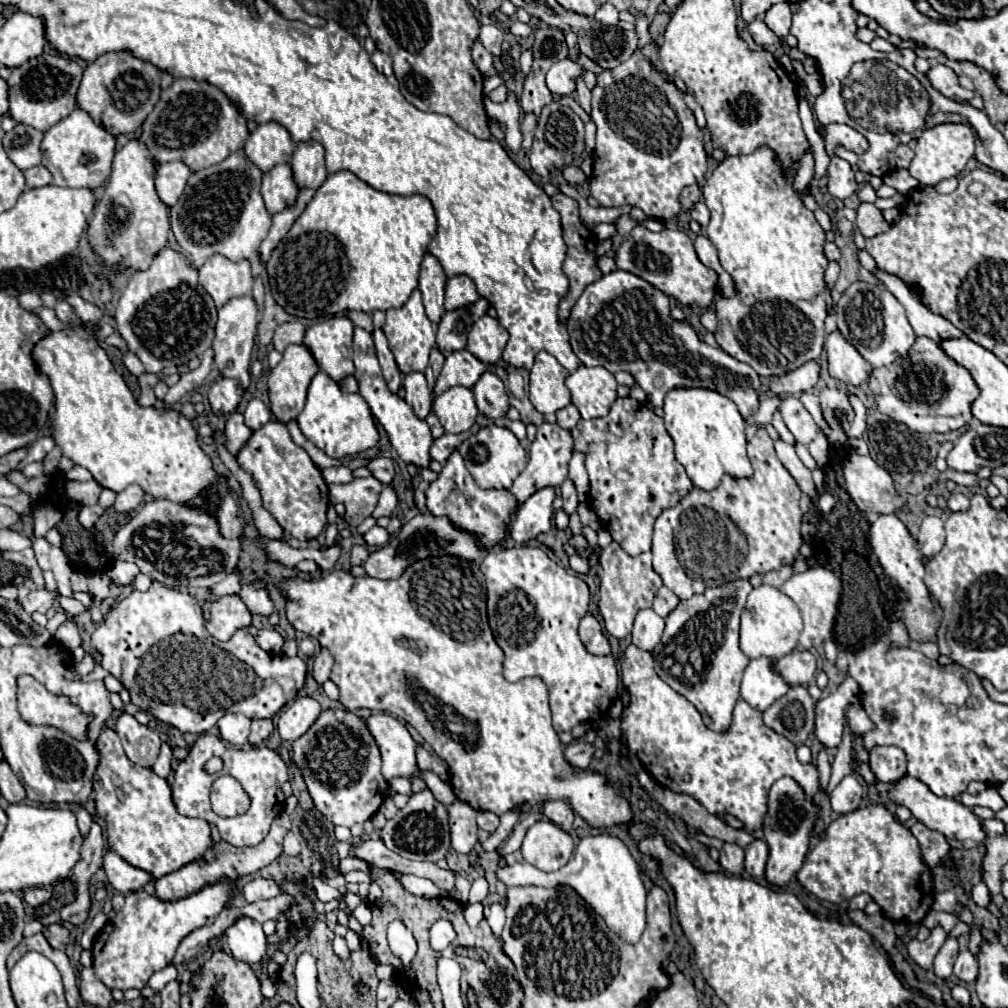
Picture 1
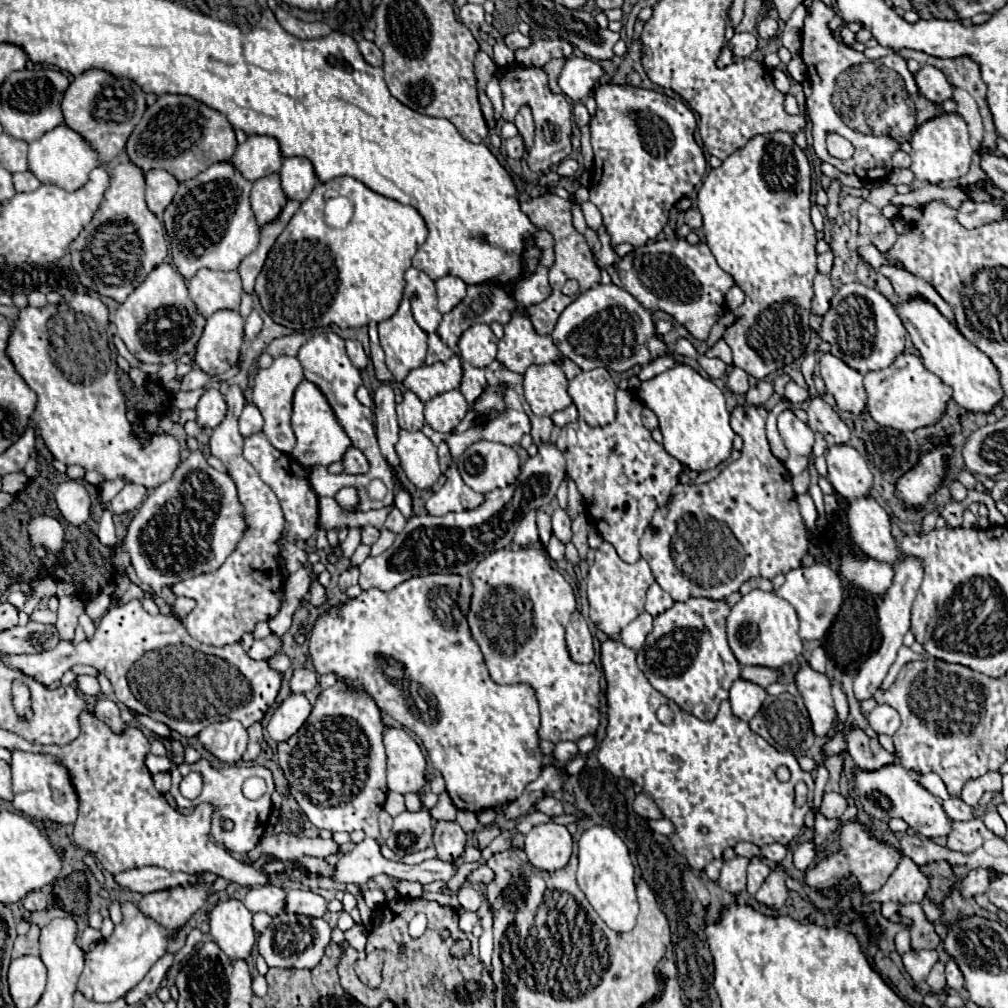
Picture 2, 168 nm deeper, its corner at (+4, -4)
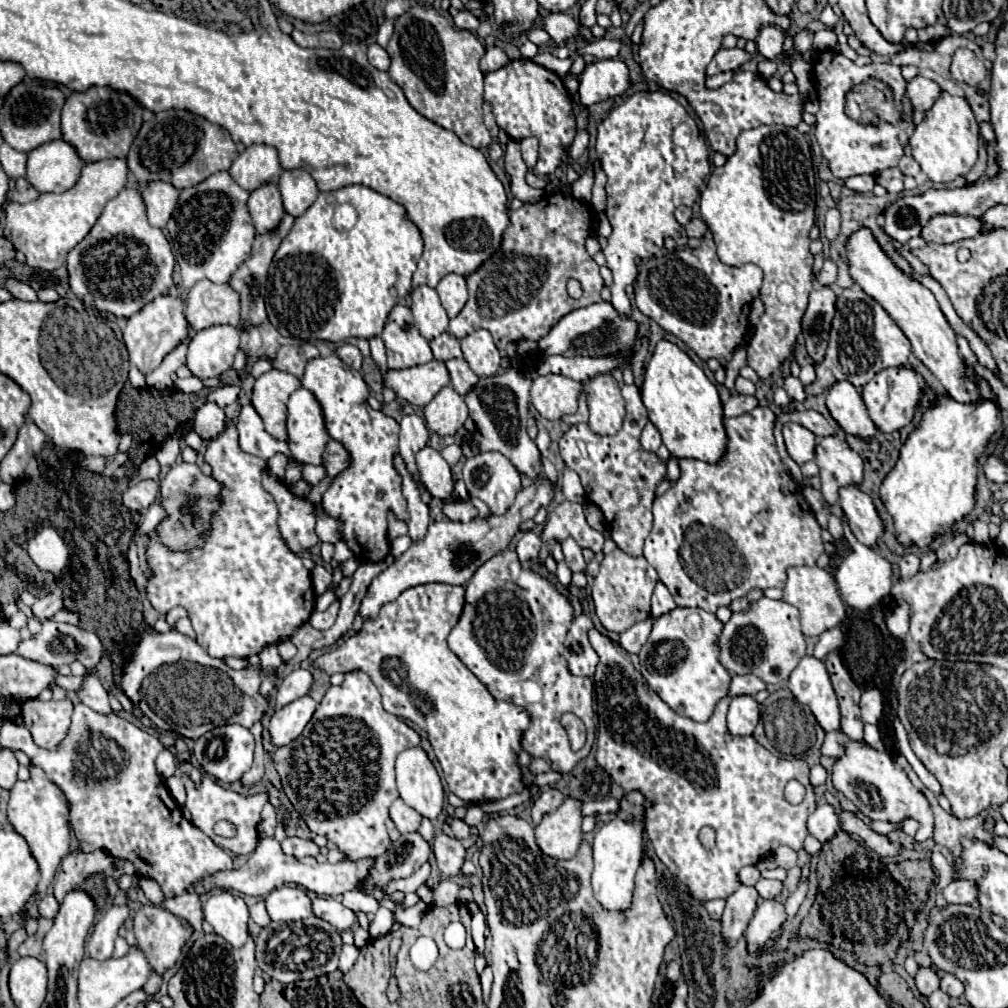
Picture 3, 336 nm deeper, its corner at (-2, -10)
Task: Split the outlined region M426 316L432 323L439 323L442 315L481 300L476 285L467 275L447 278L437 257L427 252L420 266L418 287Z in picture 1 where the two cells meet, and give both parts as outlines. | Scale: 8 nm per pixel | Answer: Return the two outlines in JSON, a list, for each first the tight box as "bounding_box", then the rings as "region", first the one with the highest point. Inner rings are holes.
[{"bounding_box":[418,252,447,323],"region":[[[427,252],[420,266],[418,287],[422,292],[422,301],[426,316],[432,323],[439,323],[442,315],[446,312],[444,308],[445,288],[447,275],[437,257]]]},{"bounding_box":[444,275,481,312],"region":[[[467,275],[447,278],[444,301],[446,312],[473,305],[479,300],[481,300],[481,295]]]}]

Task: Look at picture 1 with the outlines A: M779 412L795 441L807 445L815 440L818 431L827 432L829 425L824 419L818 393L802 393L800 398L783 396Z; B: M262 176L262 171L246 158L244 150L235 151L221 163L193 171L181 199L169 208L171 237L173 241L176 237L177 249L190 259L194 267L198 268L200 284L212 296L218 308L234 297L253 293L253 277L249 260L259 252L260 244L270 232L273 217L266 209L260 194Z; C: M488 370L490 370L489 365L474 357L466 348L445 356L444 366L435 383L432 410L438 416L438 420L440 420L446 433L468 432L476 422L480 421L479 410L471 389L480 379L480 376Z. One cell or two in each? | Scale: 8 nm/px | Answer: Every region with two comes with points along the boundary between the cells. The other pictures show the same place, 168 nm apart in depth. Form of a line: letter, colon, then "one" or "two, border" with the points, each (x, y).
A: two, border (799, 398), (809, 414), (819, 430)
B: two, border (248, 260), (235, 261), (221, 253), (214, 253), (199, 268)
C: two, border (470, 390), (466, 386), (451, 386), (435, 396)

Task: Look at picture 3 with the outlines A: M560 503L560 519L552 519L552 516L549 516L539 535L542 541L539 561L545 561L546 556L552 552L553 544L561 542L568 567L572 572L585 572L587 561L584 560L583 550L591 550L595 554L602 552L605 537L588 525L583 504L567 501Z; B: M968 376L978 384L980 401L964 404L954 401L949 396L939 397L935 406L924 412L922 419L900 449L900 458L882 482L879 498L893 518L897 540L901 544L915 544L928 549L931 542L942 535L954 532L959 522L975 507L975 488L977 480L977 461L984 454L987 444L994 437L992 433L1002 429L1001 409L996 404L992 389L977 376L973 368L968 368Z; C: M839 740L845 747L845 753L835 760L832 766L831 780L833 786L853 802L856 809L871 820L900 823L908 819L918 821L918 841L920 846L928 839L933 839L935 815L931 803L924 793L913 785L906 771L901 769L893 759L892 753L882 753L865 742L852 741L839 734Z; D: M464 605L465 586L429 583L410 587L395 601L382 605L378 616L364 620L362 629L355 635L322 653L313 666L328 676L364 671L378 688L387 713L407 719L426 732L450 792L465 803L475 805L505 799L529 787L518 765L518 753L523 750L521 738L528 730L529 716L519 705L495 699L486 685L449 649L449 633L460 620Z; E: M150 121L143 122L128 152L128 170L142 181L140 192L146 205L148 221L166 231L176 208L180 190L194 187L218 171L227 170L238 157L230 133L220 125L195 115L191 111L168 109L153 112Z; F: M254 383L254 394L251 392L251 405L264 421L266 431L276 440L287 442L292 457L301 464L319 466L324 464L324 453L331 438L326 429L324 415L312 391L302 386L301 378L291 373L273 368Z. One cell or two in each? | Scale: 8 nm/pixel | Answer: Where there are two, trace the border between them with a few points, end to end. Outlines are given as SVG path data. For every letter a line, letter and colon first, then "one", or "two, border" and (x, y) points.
A: two, border (560, 541), (571, 536), (583, 549)
B: one
C: one
D: one
E: two, border (142, 185), (152, 180), (164, 180), (170, 182), (179, 190)
F: two, border (302, 387), (300, 386), (287, 401), (287, 442)

